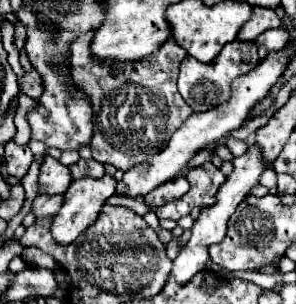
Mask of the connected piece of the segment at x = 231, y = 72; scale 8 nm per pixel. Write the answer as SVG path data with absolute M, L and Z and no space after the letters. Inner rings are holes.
M236 41L236 43L228 43L228 47L224 47L224 51L220 51L220 55L212 61L212 63L200 63L192 57L186 57L180 63L180 77L178 77L178 91L184 97L184 101L192 107L194 113L200 111L208 111L212 107L218 107L220 103L228 101L230 95L230 85L236 77L252 71L254 67L258 67L260 57L256 51L256 45L252 41Z

